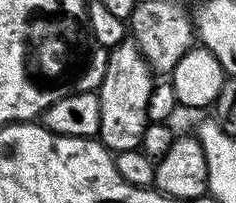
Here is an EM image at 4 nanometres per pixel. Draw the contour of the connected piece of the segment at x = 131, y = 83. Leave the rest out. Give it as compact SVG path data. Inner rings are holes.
M132 39L120 41L115 48L109 50L107 76L99 90L99 141L113 149L114 154L140 146L145 126L150 124L147 103L151 99L154 84L155 74Z

